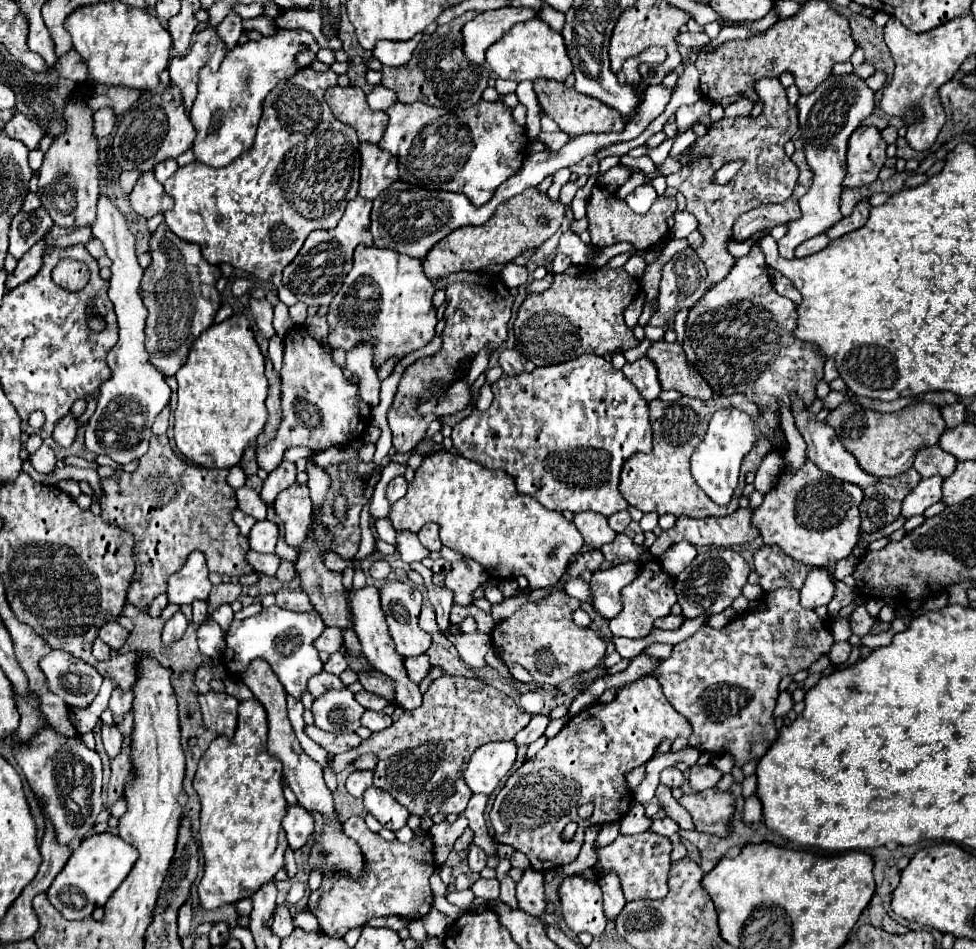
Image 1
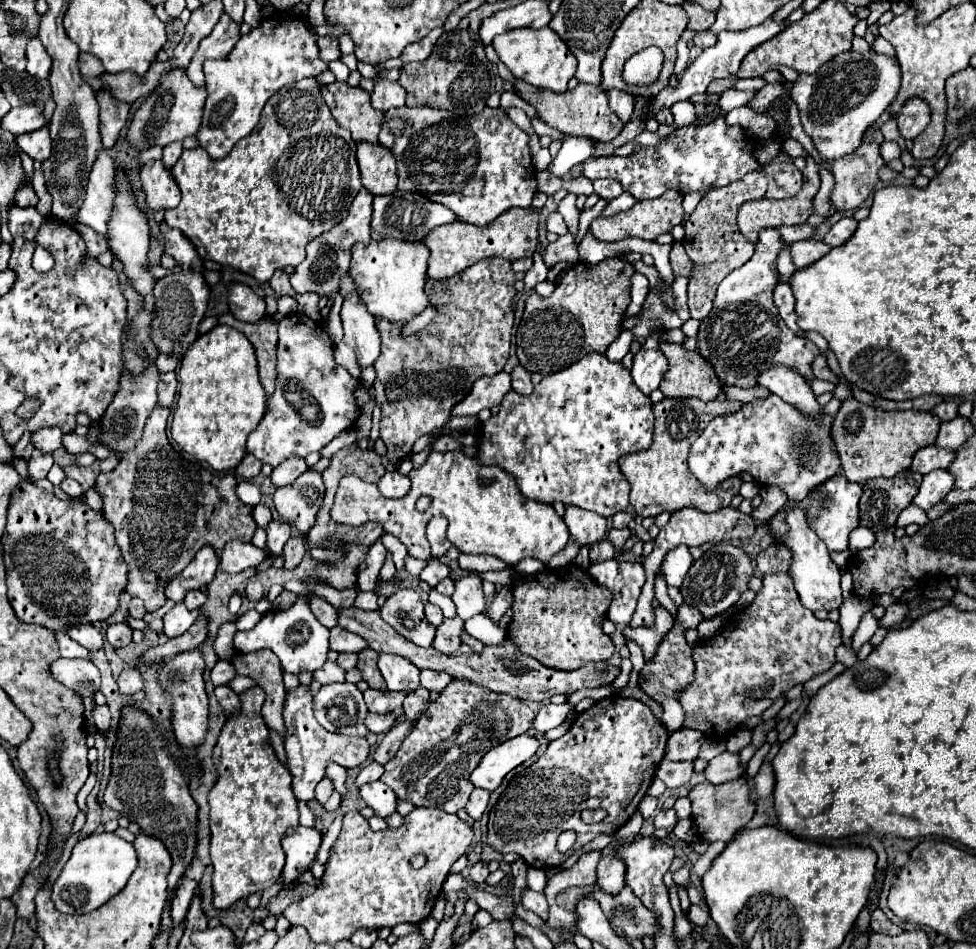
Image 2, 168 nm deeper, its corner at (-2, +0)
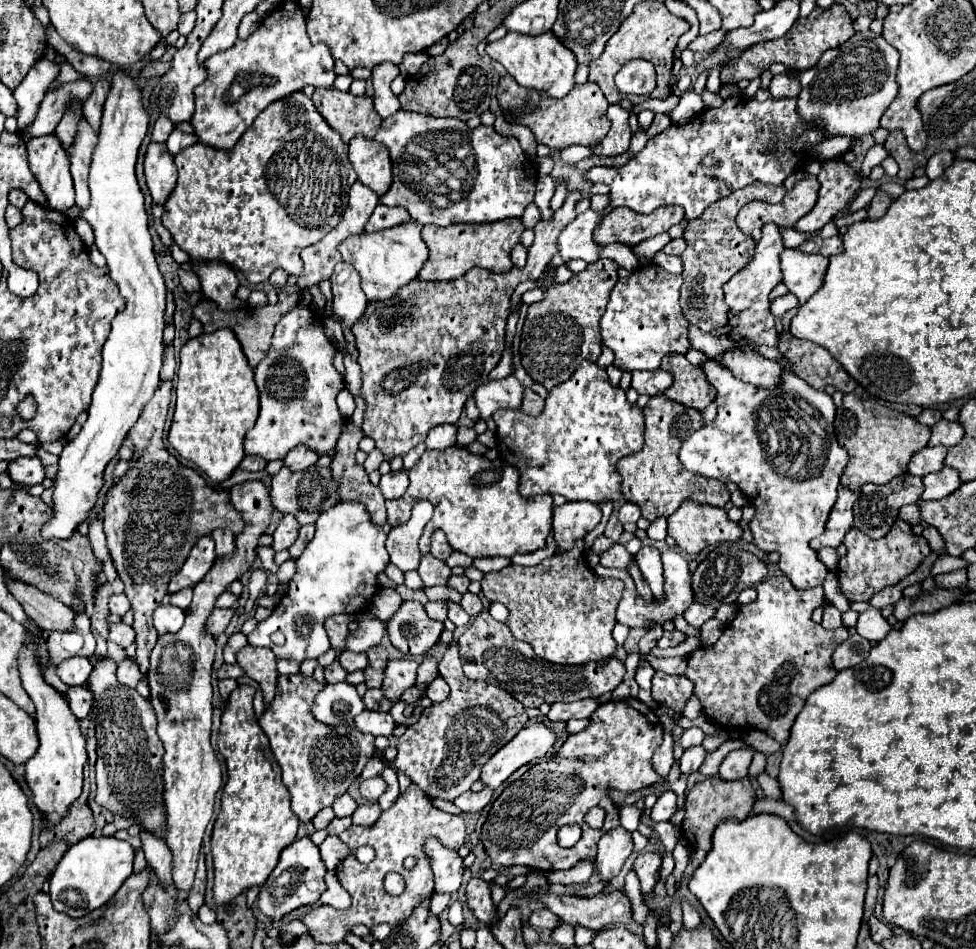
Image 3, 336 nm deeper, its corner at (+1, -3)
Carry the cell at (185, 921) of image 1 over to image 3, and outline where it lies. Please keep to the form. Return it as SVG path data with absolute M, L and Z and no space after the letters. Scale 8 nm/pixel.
M140 828L140 838L142 838L142 850L146 856L146 862L158 872L158 878L162 880L162 884L172 884L168 846L162 842L162 838L154 836L144 828Z

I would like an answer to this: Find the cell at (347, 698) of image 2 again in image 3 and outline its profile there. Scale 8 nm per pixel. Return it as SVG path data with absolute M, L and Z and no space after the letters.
M348 682L328 684L314 702L314 716L320 722L340 726L340 724L352 724L354 716L364 710L364 702L358 696L356 688Z

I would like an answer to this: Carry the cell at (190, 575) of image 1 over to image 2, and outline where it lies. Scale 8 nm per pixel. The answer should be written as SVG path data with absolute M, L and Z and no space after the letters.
M205 545L193 559L193 563L187 565L187 569L183 569L165 589L165 597L173 599L173 601L183 601L187 591L191 589L203 589L207 587L215 573L219 569L219 557L215 555L215 551Z

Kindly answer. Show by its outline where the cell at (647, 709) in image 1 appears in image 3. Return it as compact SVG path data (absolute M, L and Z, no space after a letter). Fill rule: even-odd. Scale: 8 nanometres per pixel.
M624 698L624 700L618 700L618 702L616 702L616 700L610 700L610 702L602 704L602 706L592 714L592 724L590 724L586 730L582 730L582 732L578 732L578 734L570 734L568 740L564 742L564 746L562 746L550 760L542 760L542 762L534 764L534 766L532 766L528 772L524 772L518 780L514 780L512 784L508 784L508 786L504 788L504 792L496 798L496 802L494 802L492 808L490 808L490 814L488 814L486 822L484 822L484 826L482 826L482 832L480 832L480 840L482 840L484 848L486 848L486 854L492 858L494 864L498 864L498 866L502 866L502 868L510 868L510 866L522 864L522 866L528 866L528 868L532 868L532 870L568 870L568 868L576 866L580 860L594 860L594 858L596 858L596 842L598 842L598 838L602 838L602 834L606 834L608 830L620 826L618 806L610 800L610 796L606 794L606 790L608 790L608 788L616 788L616 790L620 790L620 792L634 792L634 790L638 790L638 788L646 788L646 786L652 786L654 782L658 782L660 776L654 772L654 768L652 768L652 764L650 764L650 758L652 758L654 750L656 750L660 744L662 744L662 724L660 724L658 716L656 716L646 704L642 704L638 698ZM592 806L600 806L600 808L606 810L606 822L604 822L604 826L602 826L600 830L592 830L592 828L584 822L584 816L586 816L586 812L588 812ZM564 824L578 824L578 826L582 826L582 838L580 838L580 840L576 842L576 846L572 846L572 848L560 848L558 842L556 842L556 832L558 832L558 828L564 826Z

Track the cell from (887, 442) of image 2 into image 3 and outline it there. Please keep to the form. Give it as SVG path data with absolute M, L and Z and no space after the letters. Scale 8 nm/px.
M844 394L842 406L836 410L834 428L838 444L850 456L850 464L844 468L840 484L854 492L860 492L860 486L868 482L888 484L892 478L906 474L906 466L912 454L922 450L930 440L930 428L922 426L916 418L858 398L858 394Z

